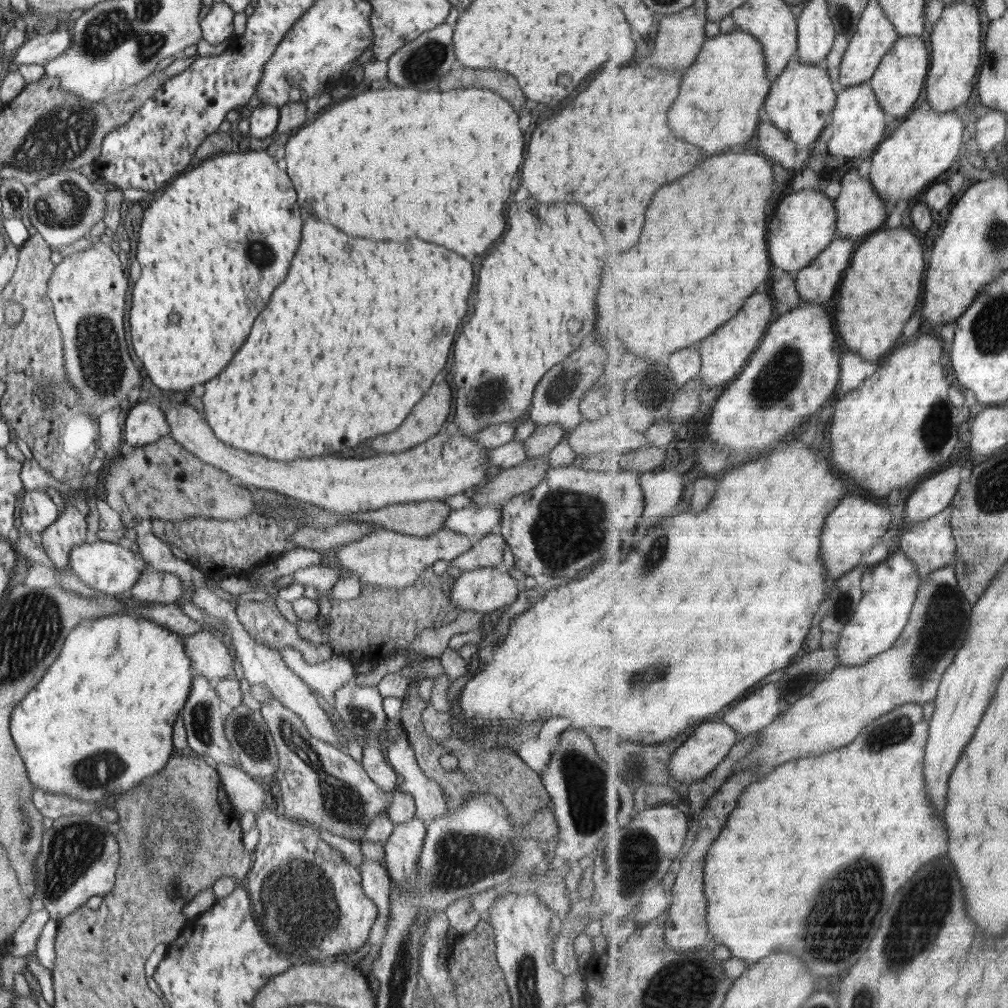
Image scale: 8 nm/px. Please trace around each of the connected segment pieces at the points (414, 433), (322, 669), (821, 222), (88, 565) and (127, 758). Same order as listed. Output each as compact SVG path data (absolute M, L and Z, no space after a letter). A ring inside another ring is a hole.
M438 382L438 384L434 384L434 386L430 388L430 396L428 396L428 392L426 392L426 396L422 398L422 402L418 402L418 404L414 406L414 410L410 412L410 416L404 420L404 424L402 424L398 430L394 430L394 432L390 432L390 434L384 434L384 436L378 436L378 438L372 440L372 449L377 454L385 452L399 453L401 451L408 451L416 445L426 442L431 436L439 433L440 427L446 422L446 418L450 416L452 399L453 392L448 382Z
M285 646L278 650L282 662L299 676L311 690L321 699L327 710L333 714L333 721L342 724L334 706L334 693L346 682L354 679L354 666L348 659L333 656L329 663L321 666L308 664L303 660L296 646Z
M802 189L784 199L770 222L770 248L776 266L797 273L814 264L825 250L840 237L837 199L826 196L824 190Z
M94 542L94 544L80 544L74 546L70 552L70 569L90 589L94 589L99 595L118 596L130 593L138 580L139 574L148 568L140 552L134 552L132 548L112 542Z
M126 612L106 617L88 618L79 622L79 625L75 626L74 630L67 634L60 656L50 666L50 670L44 674L44 678L38 682L38 686L30 690L11 712L9 727L13 743L16 745L24 761L28 778L34 788L45 790L50 794L65 794L70 798L77 798L78 800L97 804L102 798L111 794L123 794L136 787L146 777L160 772L167 765L169 758L173 754L172 726L174 726L177 716L186 704L194 675L190 659L188 659L185 651L183 636L176 634L165 626L160 626L156 622L146 620L135 614L127 614ZM98 762L114 764L114 766L94 768Z

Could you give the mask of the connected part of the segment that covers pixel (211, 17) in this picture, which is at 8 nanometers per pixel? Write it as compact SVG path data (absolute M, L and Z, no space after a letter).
M224 1L213 3L210 12L200 21L203 38L210 46L219 45L233 34L234 14L235 12Z

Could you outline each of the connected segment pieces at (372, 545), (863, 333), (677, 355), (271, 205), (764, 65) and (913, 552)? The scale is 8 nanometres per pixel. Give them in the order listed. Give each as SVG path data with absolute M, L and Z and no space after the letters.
M384 528L376 529L358 541L338 546L336 560L338 564L354 574L363 584L388 589L390 586L408 586L417 580L420 572L432 567L434 562L451 562L463 556L474 545L472 538L446 528L438 529L428 537L400 535Z
M911 227L879 230L880 234L869 236L868 242L856 252L854 264L847 270L840 288L842 300L837 306L837 332L846 338L854 352L872 362L882 360L895 350L922 300L928 260L918 238L921 233Z
M700 346L675 352L667 359L672 372L676 375L679 388L685 387L689 382L701 378L704 361Z
M266 150L262 152L247 151L236 154L218 154L204 161L198 167L181 174L171 181L162 196L154 199L143 212L140 237L137 242L137 261L141 266L141 274L132 288L132 309L130 310L130 342L136 358L142 362L144 370L152 378L152 382L162 390L188 390L196 384L204 384L210 378L218 376L232 356L238 352L242 342L248 338L256 316L266 308L272 292L278 284L284 282L290 262L298 250L303 222L300 218L300 206L296 204L296 192L287 176L287 171L280 170L276 160Z
M738 27L729 33L722 33L721 36L710 37L698 61L687 69L687 74L683 82L682 98L676 102L670 114L672 126L678 128L678 132L686 140L704 146L712 156L730 152L738 144L748 144L756 136L756 132L759 132L758 128L762 124L762 108L767 108L767 100L775 83L775 78L770 76L764 42L760 42L755 34Z
M947 508L942 514L929 518L926 521L913 523L909 532L901 540L901 550L916 561L923 578L927 578L935 570L956 564L959 558L959 542L954 532L953 508Z

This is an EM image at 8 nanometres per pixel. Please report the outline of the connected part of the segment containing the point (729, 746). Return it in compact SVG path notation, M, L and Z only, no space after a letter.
M708 720L700 725L698 734L694 734L674 755L671 771L684 784L692 785L712 774L729 757L729 753L743 738L743 734L728 721L713 722Z

